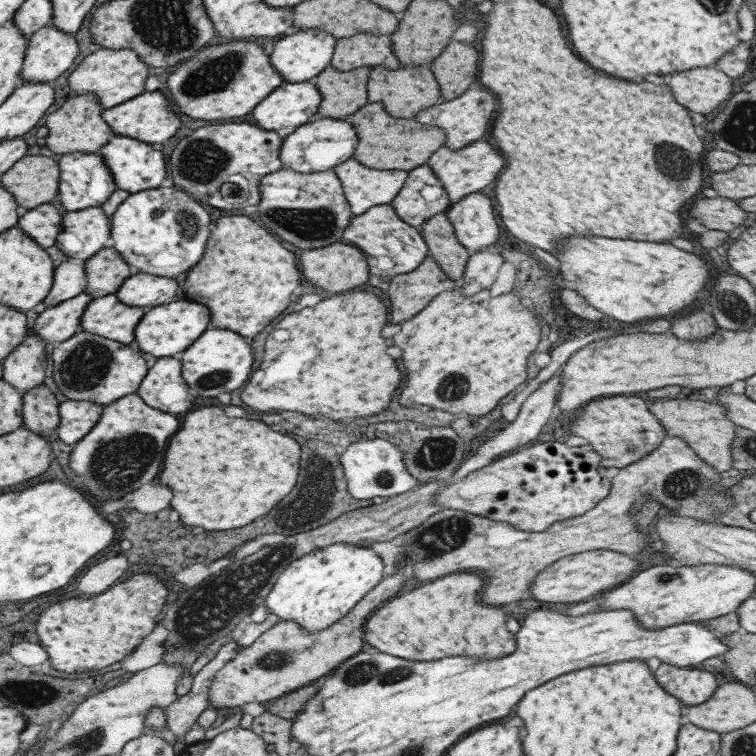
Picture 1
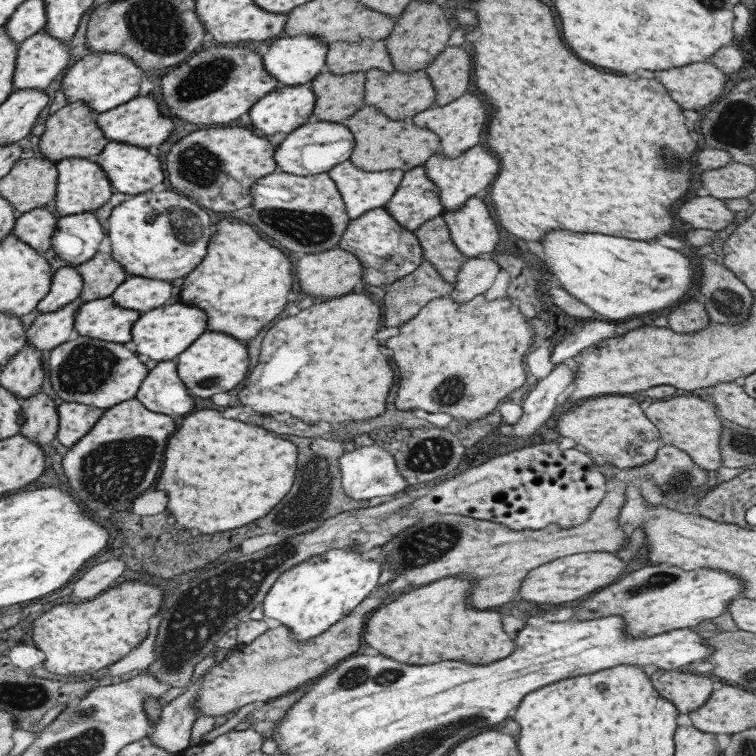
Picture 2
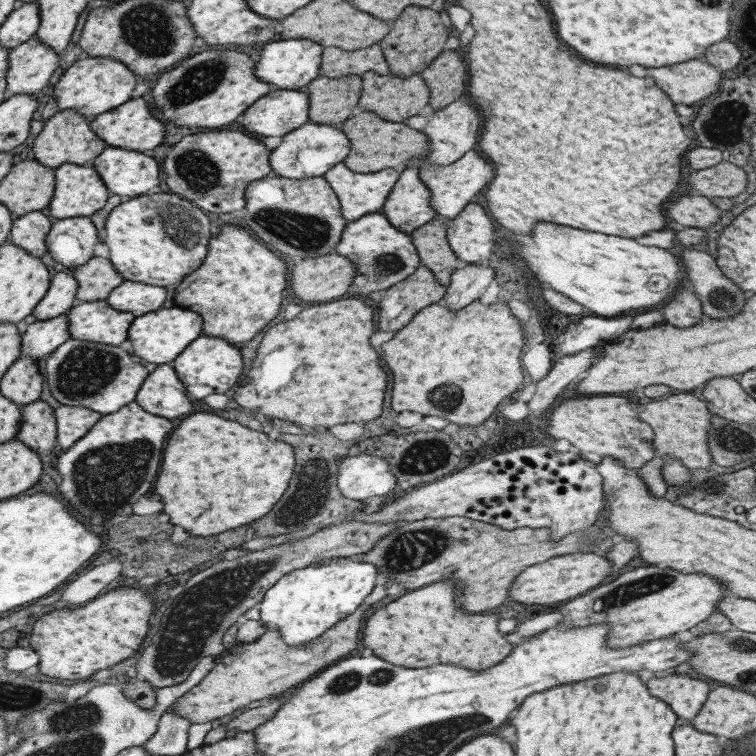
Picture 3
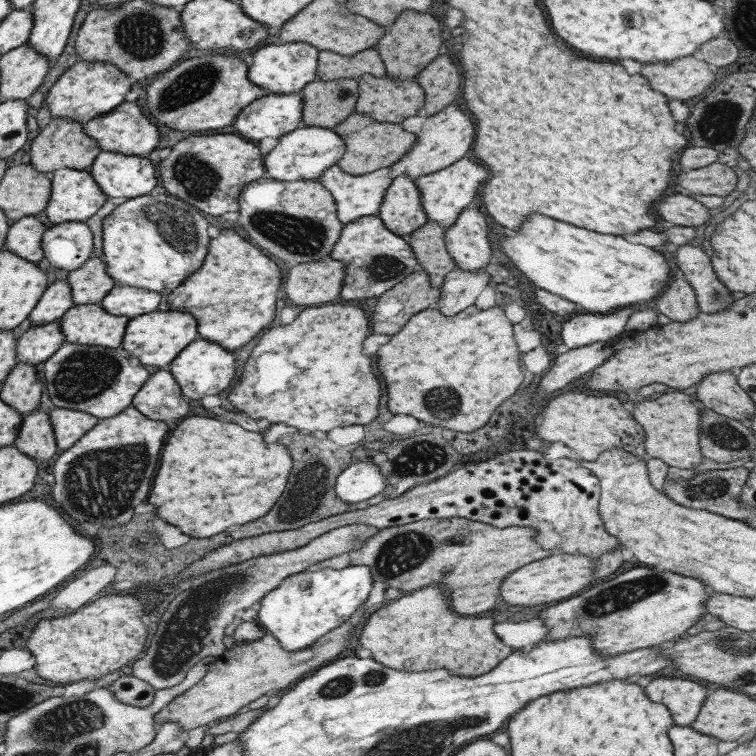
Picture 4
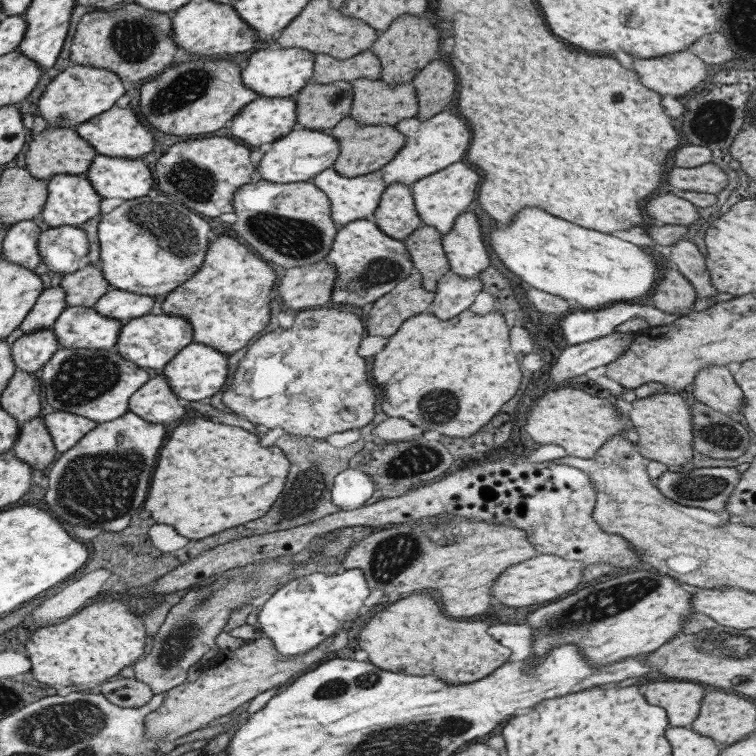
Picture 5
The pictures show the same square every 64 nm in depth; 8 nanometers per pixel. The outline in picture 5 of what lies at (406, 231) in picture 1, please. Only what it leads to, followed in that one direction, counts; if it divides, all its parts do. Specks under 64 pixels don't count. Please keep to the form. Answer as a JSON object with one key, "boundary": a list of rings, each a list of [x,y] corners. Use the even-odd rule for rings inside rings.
{"boundary":[[[370,218],[354,220],[348,222],[335,232],[333,242],[329,252],[324,256],[327,263],[335,267],[335,280],[333,280],[333,290],[331,291],[331,300],[333,304],[350,304],[352,306],[363,306],[367,302],[377,300],[383,294],[389,292],[398,282],[401,282],[406,276],[414,272],[411,255],[405,249],[405,243],[388,237],[387,234],[375,225]]]}

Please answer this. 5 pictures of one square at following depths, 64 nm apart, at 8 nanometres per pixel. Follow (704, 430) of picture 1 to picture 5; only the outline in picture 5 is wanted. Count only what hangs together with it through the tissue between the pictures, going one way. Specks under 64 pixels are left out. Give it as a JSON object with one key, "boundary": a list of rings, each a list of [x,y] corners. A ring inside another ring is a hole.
{"boundary":[[[655,394],[651,396],[645,396],[645,398],[639,398],[631,402],[631,409],[626,414],[633,430],[637,436],[636,448],[642,458],[648,458],[650,461],[656,460],[661,464],[676,465],[677,467],[691,462],[693,458],[693,431],[691,431],[691,413],[689,413],[689,405],[685,403],[679,394]]]}

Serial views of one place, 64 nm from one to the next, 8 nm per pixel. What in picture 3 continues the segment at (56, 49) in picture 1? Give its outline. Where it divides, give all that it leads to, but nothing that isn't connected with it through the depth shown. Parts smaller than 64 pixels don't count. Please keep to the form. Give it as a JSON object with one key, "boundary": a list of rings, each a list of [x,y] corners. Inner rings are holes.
{"boundary":[[[33,35],[25,42],[9,49],[5,97],[15,94],[34,95],[47,86],[48,78],[59,66],[59,53]]]}

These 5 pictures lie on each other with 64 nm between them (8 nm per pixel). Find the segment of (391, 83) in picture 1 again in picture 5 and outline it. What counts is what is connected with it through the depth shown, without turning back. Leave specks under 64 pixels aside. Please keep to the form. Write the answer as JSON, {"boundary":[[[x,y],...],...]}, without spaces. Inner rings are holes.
{"boundary":[[[361,77],[351,82],[352,104],[349,117],[353,117],[356,122],[371,125],[397,125],[401,120],[413,118],[418,112],[415,87],[409,83],[400,85],[388,85],[381,79],[371,80]]]}

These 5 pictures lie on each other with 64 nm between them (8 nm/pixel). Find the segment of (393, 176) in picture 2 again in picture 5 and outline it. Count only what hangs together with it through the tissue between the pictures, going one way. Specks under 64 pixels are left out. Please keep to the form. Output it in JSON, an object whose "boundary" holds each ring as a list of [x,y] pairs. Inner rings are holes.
{"boundary":[[[329,167],[323,170],[323,172],[316,174],[309,181],[327,195],[327,201],[331,205],[331,219],[333,219],[333,222],[339,228],[348,222],[369,218],[373,214],[381,193],[386,187],[381,169],[359,175],[355,178],[347,178],[339,175],[333,167]]]}

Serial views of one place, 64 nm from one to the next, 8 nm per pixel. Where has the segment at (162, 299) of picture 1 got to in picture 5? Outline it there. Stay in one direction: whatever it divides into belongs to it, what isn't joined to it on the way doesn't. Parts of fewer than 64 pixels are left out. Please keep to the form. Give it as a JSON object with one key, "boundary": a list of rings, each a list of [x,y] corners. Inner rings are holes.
{"boundary":[[[109,287],[105,294],[91,307],[109,318],[119,319],[121,324],[147,314],[155,304],[155,297],[135,294],[129,291]]]}

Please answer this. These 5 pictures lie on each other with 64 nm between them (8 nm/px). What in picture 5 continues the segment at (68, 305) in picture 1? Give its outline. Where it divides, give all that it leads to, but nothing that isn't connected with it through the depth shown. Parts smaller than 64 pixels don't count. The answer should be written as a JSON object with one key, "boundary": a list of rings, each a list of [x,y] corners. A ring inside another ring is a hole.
{"boundary":[[[47,327],[17,337],[10,346],[11,359],[16,370],[31,374],[41,368],[59,348],[57,337],[51,327]]]}

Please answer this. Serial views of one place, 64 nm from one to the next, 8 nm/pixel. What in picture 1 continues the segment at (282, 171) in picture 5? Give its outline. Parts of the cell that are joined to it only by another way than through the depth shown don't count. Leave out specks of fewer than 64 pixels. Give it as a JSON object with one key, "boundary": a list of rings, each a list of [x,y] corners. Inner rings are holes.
{"boundary":[[[316,116],[282,139],[279,159],[282,168],[295,170],[299,173],[329,170],[352,157],[358,141],[355,129],[343,118]]]}

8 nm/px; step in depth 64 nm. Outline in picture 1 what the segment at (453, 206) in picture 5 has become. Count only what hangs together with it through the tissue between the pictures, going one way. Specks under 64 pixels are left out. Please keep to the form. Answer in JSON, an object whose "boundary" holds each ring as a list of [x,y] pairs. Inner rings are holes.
{"boundary":[[[481,138],[457,150],[441,145],[427,160],[427,165],[433,169],[433,173],[441,181],[441,188],[447,193],[449,204],[453,204],[461,197],[471,192],[481,191],[487,184],[493,182],[499,170],[503,168],[503,156],[487,140]]]}

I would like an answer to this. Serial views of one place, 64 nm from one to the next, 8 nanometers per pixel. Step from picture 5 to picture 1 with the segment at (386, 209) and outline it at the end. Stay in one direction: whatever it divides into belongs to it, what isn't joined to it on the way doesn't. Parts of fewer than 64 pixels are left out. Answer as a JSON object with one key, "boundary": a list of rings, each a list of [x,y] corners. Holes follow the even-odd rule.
{"boundary":[[[427,163],[407,171],[403,186],[389,204],[401,221],[415,228],[451,205],[441,188],[441,181]]]}

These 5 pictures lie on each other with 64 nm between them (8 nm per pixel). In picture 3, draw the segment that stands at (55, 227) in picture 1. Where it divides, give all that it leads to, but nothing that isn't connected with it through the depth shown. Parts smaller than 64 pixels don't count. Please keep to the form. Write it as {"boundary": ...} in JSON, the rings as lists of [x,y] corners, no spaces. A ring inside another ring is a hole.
{"boundary":[[[41,210],[31,211],[12,221],[8,240],[23,247],[33,257],[45,254],[45,238],[49,233],[52,219]]]}

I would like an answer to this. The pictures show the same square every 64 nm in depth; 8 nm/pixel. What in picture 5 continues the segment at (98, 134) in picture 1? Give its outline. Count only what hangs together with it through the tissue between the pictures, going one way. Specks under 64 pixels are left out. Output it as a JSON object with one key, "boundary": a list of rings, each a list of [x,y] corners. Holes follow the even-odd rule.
{"boundary":[[[74,127],[47,128],[33,136],[26,152],[26,170],[37,179],[48,180],[55,174],[85,174],[91,160],[96,156],[95,149],[79,137]]]}

